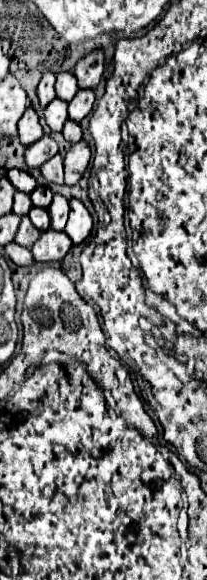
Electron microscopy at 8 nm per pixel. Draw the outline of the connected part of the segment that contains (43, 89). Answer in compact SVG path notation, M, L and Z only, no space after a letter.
M46 72L38 84L38 98L40 98L40 106L44 108L46 102L50 102L52 98L56 98L54 92L54 82L56 82L56 74L54 72Z

